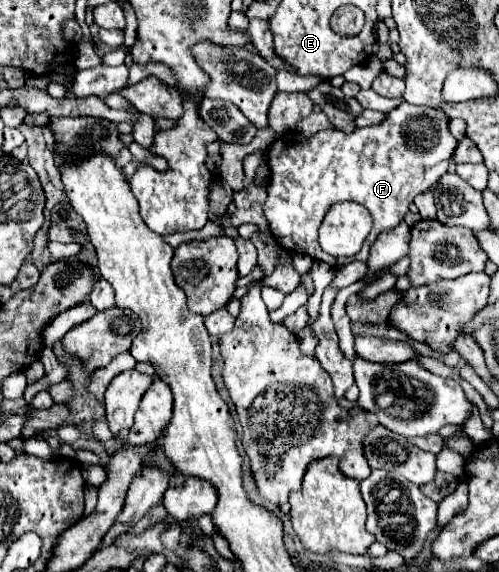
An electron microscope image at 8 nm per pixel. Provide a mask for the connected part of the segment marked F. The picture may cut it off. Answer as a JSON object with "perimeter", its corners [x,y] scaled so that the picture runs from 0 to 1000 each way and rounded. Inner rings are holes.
{"perimeter":[[[806,180],[790,194],[778,198],[774,212],[754,222],[729,222],[713,226],[709,233],[693,236],[673,226],[637,229],[625,240],[609,240],[597,229],[573,233],[565,240],[553,240],[553,247],[537,257],[537,292],[541,292],[541,320],[537,320],[537,344],[529,355],[529,376],[541,390],[541,404],[557,428],[585,442],[617,442],[633,456],[649,456],[661,467],[685,467],[701,456],[737,456],[737,435],[749,425],[749,418],[766,404],[790,400],[810,376],[818,372],[818,358],[826,348],[862,327],[878,320],[878,313],[898,299],[902,274],[914,260],[914,243],[898,229],[898,205],[890,198],[878,198],[878,191],[866,187],[838,187],[822,180]],[[701,348],[709,355],[733,358],[733,365],[745,376],[745,407],[733,414],[725,435],[709,449],[665,449],[645,439],[637,428],[637,397],[653,376],[653,369],[673,355]]]}

